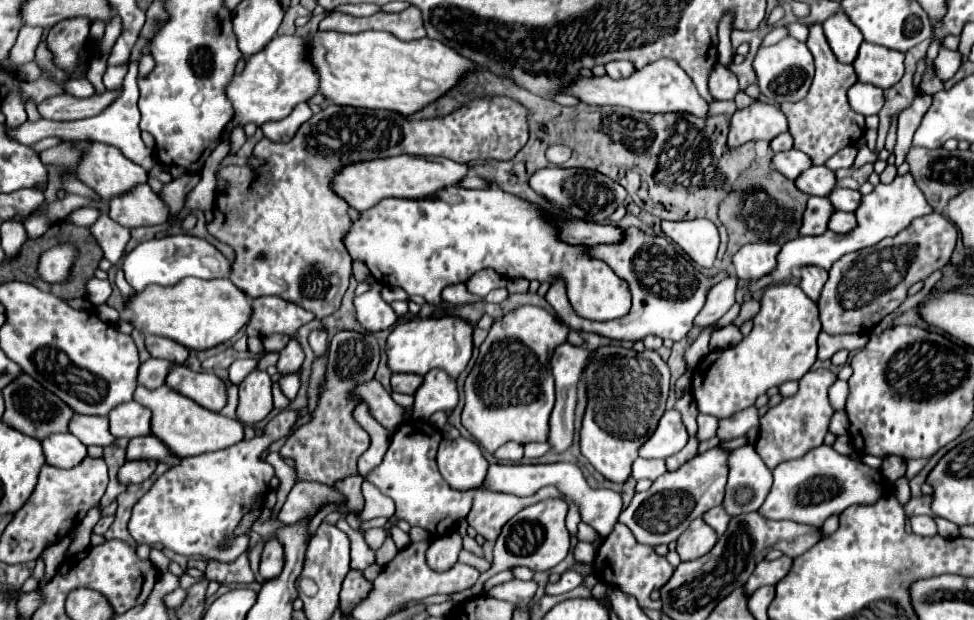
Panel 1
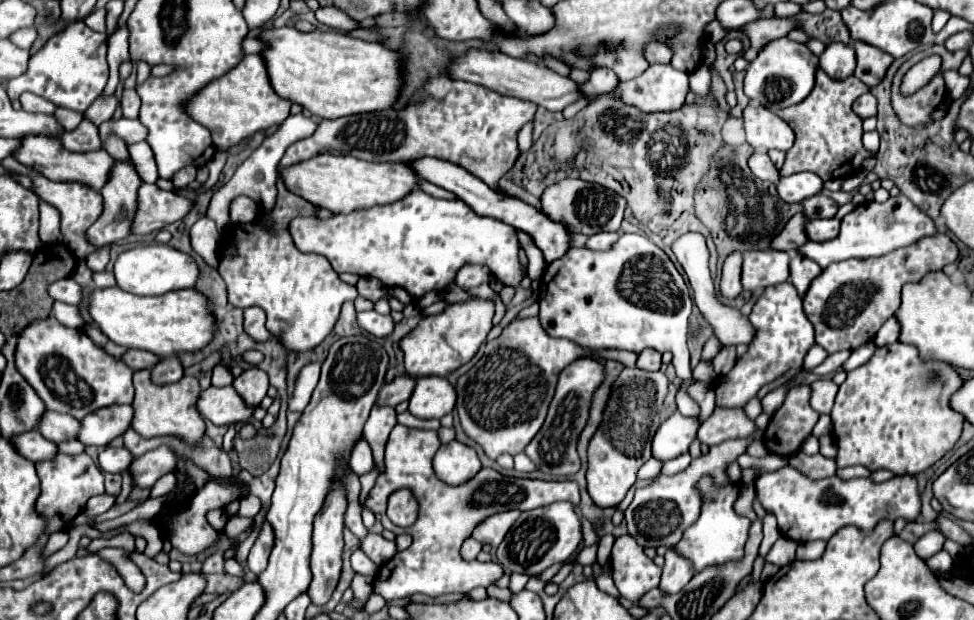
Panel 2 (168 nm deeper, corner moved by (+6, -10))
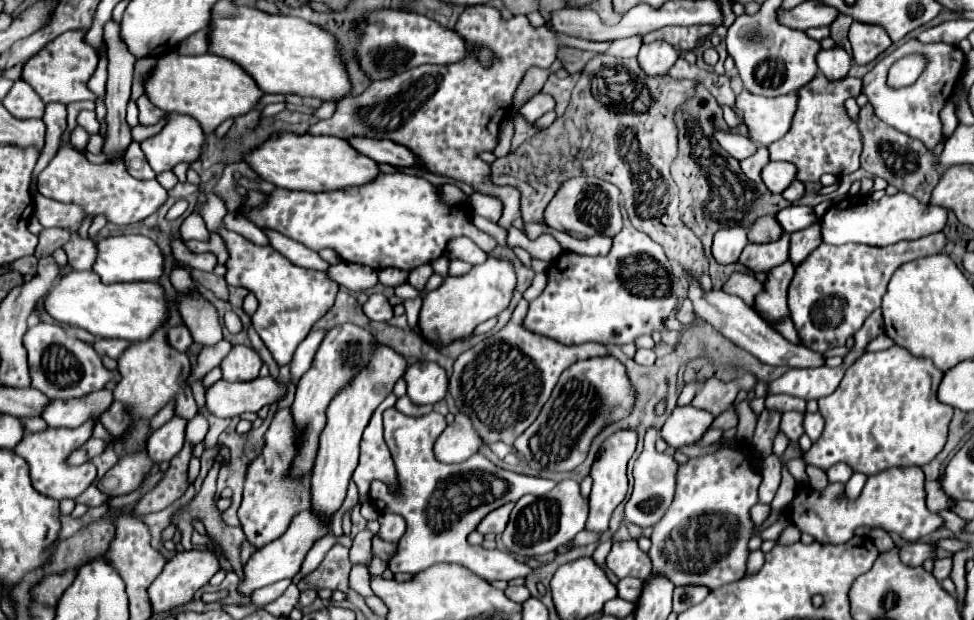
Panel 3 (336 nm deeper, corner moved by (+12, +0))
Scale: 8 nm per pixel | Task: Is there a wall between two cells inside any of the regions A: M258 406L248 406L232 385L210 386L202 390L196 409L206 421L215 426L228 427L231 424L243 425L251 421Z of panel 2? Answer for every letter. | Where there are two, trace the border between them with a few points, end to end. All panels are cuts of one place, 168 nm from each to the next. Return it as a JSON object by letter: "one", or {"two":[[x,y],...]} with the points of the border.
{"A":"one"}

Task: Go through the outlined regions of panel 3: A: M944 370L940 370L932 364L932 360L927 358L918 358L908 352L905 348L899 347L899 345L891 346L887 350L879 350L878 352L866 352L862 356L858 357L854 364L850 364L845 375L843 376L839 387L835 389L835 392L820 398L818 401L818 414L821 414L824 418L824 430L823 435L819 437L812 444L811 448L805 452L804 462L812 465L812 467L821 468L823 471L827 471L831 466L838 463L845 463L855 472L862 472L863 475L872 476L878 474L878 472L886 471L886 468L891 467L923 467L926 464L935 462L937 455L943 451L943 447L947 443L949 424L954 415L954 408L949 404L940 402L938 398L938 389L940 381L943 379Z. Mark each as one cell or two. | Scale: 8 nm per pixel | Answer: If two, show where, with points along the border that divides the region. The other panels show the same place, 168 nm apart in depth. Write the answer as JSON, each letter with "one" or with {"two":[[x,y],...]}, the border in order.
{"A":"one"}

